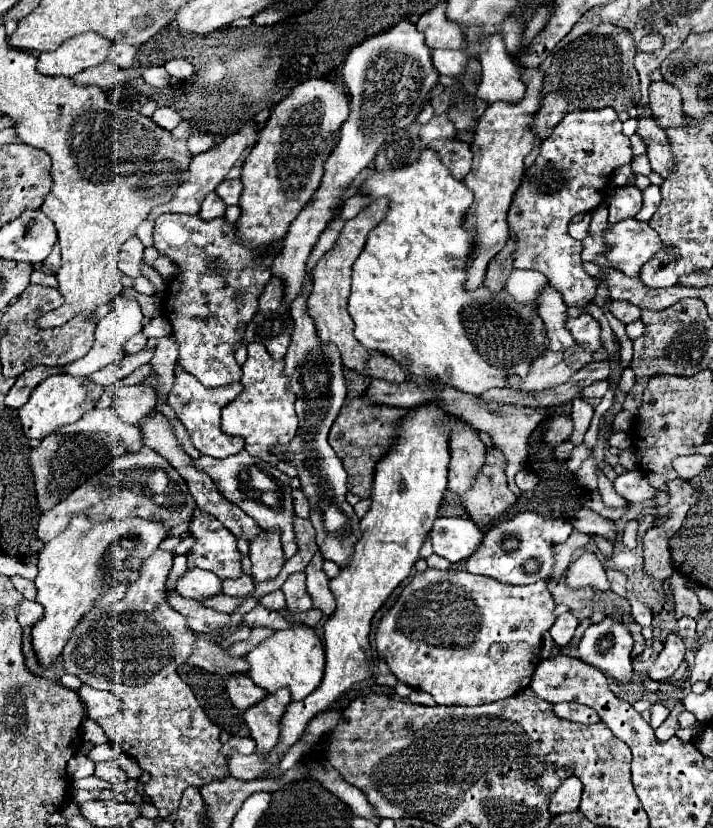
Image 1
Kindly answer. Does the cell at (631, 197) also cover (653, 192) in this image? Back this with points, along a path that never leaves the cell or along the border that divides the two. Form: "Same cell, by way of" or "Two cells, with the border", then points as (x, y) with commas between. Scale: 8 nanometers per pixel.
Two cells, with the border (635, 217), (635, 215), (641, 210), (643, 204), (642, 191)

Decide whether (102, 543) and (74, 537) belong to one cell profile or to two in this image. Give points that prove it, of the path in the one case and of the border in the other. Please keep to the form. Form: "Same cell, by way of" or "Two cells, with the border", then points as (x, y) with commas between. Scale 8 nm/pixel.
Same cell, by way of (84, 551)

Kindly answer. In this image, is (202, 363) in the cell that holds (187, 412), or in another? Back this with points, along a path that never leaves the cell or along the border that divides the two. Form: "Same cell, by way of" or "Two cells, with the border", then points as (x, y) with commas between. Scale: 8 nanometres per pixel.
Two cells, with the border (177, 363), (181, 366), (181, 369), (193, 374), (208, 388), (219, 388), (232, 382), (241, 381)

